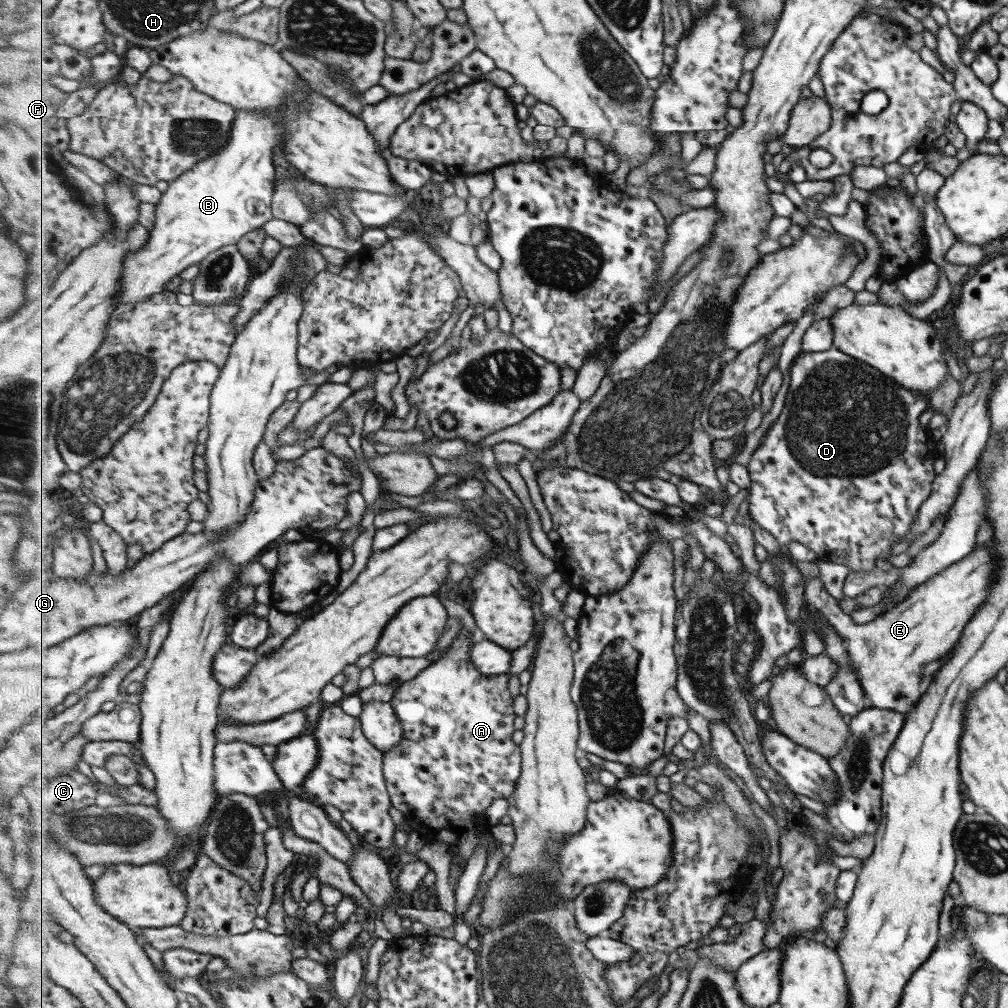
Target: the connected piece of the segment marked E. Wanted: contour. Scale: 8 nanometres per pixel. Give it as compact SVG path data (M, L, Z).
M987 540L985 544L972 548L972 552L963 557L962 560L947 566L935 575L931 575L926 582L911 590L902 602L882 611L882 614L876 618L865 620L861 624L854 624L854 620L849 615L843 614L838 607L838 602L827 594L818 578L809 580L803 586L807 606L819 611L844 642L848 654L848 664L854 672L855 682L858 681L863 697L869 700L871 707L881 708L881 710L887 708L887 710L895 710L903 715L916 704L923 692L921 683L923 670L928 670L933 660L941 658L947 650L950 650L954 642L959 639L969 618L974 616L975 609L987 597L988 586L990 586L992 574L994 574L994 558L992 558L994 553L992 550L993 540Z

